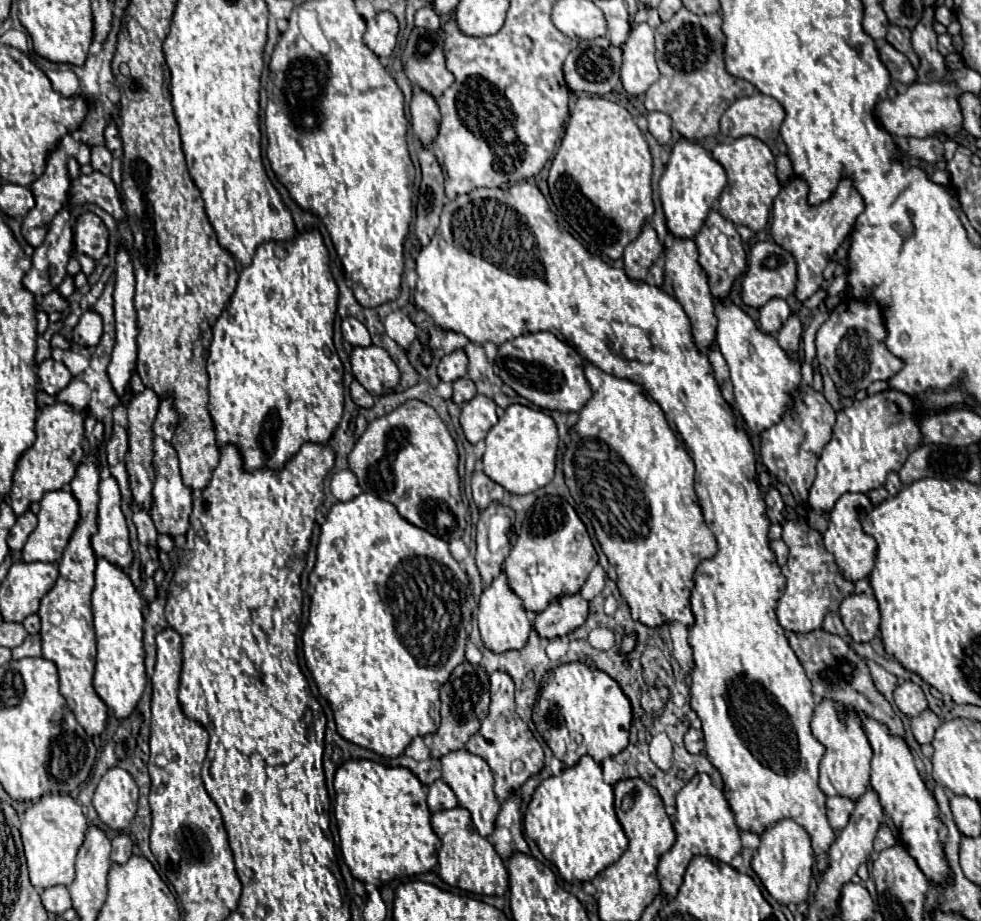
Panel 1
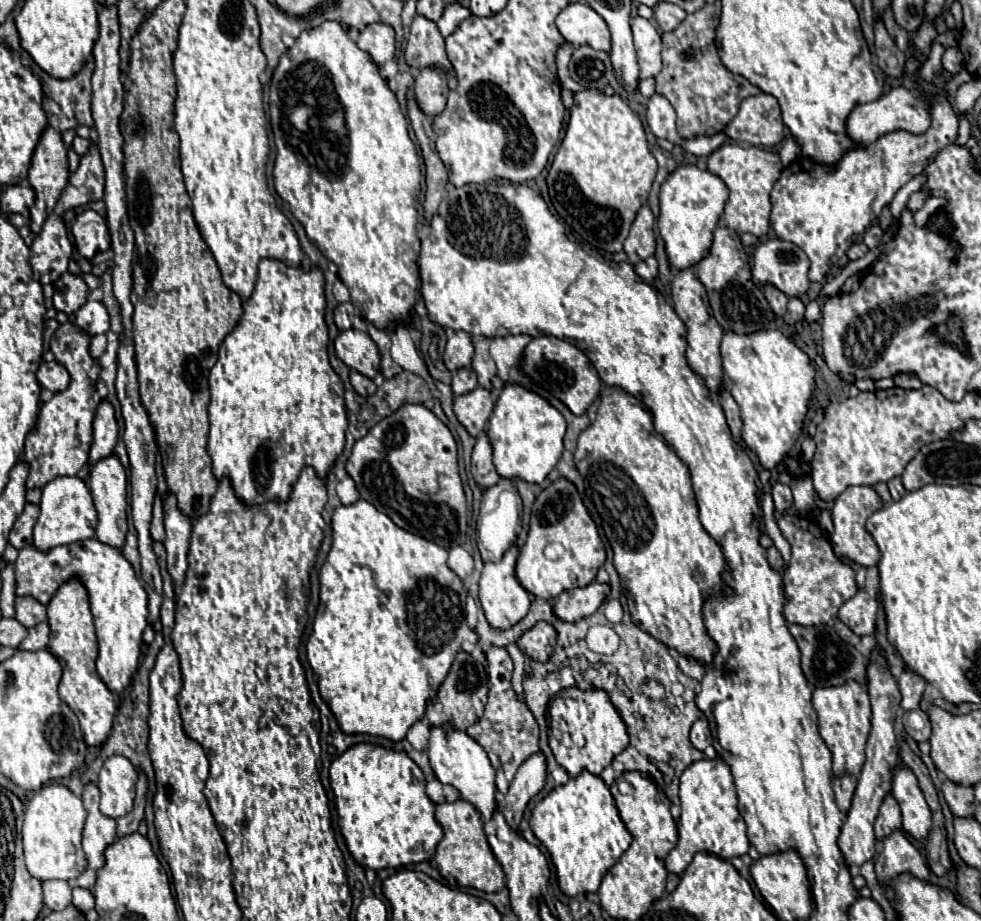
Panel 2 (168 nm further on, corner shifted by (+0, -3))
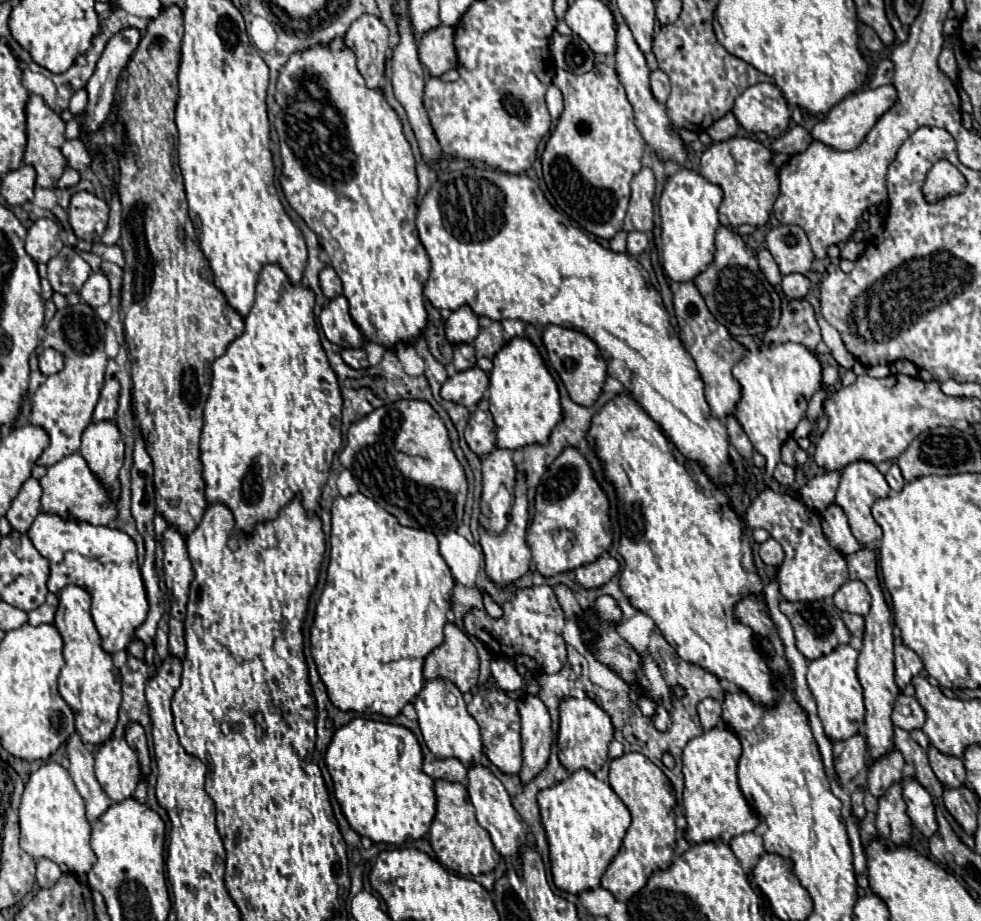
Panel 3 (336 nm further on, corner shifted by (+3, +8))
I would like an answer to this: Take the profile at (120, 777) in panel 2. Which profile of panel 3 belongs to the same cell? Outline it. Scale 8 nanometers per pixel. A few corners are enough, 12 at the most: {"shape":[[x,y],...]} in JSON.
{"shape":[[113,737],[95,755],[95,777],[115,803],[141,777],[137,753]]}

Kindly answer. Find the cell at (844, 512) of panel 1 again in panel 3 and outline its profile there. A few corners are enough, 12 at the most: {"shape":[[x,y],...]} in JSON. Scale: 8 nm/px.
{"shape":[[869,461],[841,473],[835,503],[855,539],[867,547],[881,539],[871,515],[891,487]]}

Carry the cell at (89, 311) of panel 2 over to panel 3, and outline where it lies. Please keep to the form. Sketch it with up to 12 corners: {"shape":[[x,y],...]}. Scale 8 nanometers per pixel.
{"shape":[[91,273],[81,297],[91,307],[109,303],[109,279]]}

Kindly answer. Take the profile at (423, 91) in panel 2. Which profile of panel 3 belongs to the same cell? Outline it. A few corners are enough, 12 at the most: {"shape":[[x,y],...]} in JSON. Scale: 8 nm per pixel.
{"shape":[[439,25],[419,41],[433,77],[457,67],[455,29]]}

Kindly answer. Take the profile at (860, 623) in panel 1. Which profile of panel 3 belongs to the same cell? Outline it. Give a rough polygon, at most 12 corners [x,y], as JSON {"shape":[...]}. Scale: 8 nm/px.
{"shape":[[861,581],[837,589],[839,611],[867,615],[871,595]]}

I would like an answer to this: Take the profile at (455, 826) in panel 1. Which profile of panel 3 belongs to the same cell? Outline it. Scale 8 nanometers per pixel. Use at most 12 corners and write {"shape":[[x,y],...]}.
{"shape":[[437,779],[429,841],[459,875],[501,857],[461,783]]}

